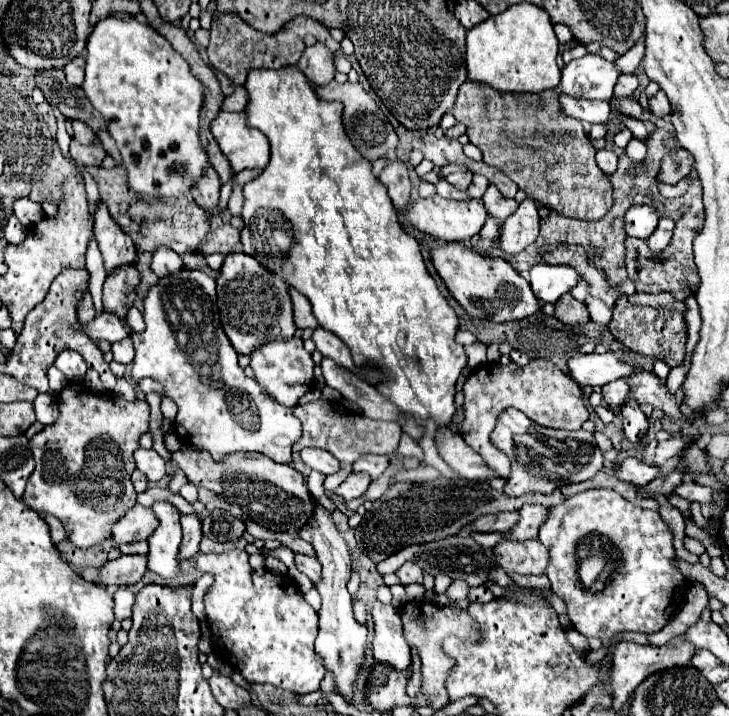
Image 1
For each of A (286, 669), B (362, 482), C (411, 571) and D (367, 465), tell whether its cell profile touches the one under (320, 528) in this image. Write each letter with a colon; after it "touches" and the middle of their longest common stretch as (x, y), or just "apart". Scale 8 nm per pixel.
A: touches (314, 642)
B: apart
C: apart
D: apart

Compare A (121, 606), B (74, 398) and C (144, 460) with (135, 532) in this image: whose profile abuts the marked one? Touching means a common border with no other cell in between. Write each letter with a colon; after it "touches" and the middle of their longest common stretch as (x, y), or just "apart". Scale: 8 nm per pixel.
A: apart
B: touches (119, 519)
C: apart

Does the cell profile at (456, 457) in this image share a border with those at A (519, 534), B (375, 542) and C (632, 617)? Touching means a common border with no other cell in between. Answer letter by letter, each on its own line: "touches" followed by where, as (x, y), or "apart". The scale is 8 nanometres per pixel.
A: apart
B: touches (474, 479)
C: apart

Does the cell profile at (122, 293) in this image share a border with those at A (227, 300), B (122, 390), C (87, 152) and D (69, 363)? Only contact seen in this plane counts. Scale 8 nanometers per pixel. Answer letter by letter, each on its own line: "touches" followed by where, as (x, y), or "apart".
A: apart
B: apart
C: apart
D: apart

